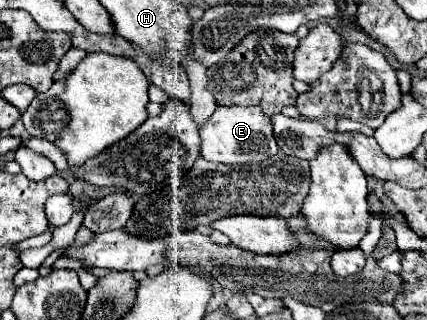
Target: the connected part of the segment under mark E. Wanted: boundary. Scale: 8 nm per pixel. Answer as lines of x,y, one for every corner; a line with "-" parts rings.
218,105
216,111
200,127
200,137
202,137
200,155
206,161
214,161
214,163
246,163
258,157
272,157
278,153
272,121
268,115
262,113
260,107

